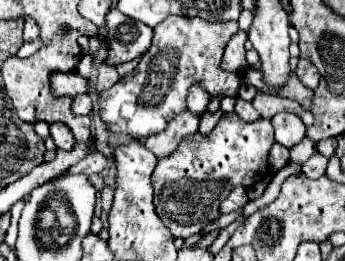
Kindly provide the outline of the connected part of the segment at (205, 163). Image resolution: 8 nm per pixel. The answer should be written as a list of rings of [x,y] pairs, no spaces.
[[[224,113],[210,135],[188,135],[174,153],[158,159],[152,173],[154,207],[162,223],[174,237],[190,237],[204,225],[212,223],[220,213],[218,205],[228,193],[242,185],[254,187],[270,173],[268,151],[274,145],[274,127],[268,119],[244,123],[236,113]]]

